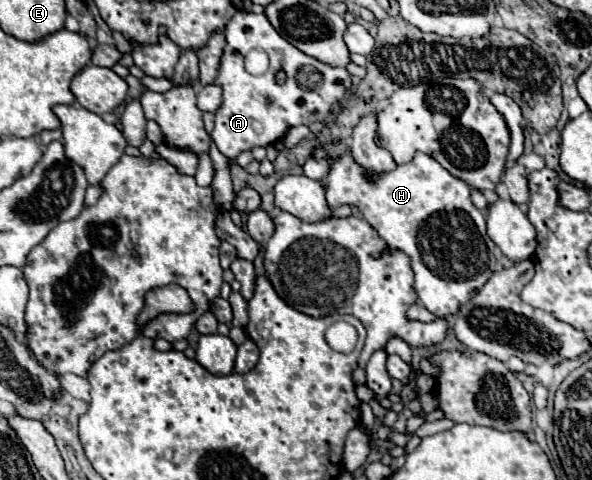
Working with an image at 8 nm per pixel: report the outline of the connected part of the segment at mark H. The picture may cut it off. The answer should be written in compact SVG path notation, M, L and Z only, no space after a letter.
M332 140L324 146L314 148L314 158L330 160L330 172L322 180L326 190L326 200L330 208L356 206L362 218L380 234L386 248L392 252L404 252L410 256L410 266L414 270L414 290L420 302L444 318L456 314L458 306L464 304L474 292L478 292L486 280L496 270L496 244L486 236L484 214L470 200L470 186L452 176L444 166L440 166L432 156L418 152L408 164L400 164L392 172L380 172L368 176L368 170L358 164L344 140Z

